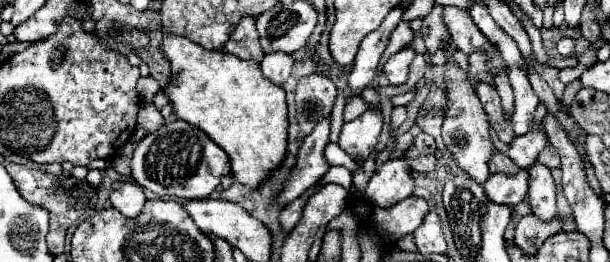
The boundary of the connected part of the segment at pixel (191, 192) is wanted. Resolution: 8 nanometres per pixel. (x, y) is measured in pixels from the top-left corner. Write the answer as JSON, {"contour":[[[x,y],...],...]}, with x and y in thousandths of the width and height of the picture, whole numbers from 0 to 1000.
{"contour":[[[285,458],[269,473],[262,496],[243,511],[239,527],[233,527],[223,550],[220,573],[220,603],[216,603],[216,679],[226,710],[259,740],[262,756],[282,748],[282,756],[295,756],[295,763],[331,763],[341,756],[364,695],[367,672],[377,672],[377,603],[370,595],[370,580],[341,527],[341,511],[334,511],[328,489],[302,466],[302,458]]]}

